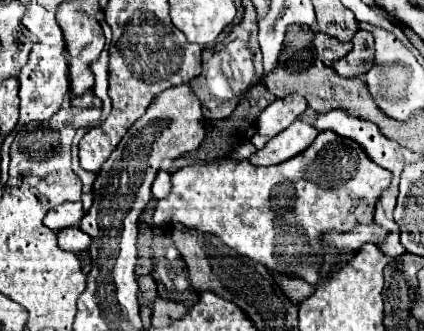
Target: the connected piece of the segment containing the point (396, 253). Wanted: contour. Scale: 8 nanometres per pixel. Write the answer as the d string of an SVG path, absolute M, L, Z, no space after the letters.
M398 231L390 233L388 239L380 245L380 249L382 249L382 253L388 255L388 257L400 257L400 255L406 253L404 247L402 247L402 243L400 243L400 233L398 233Z

